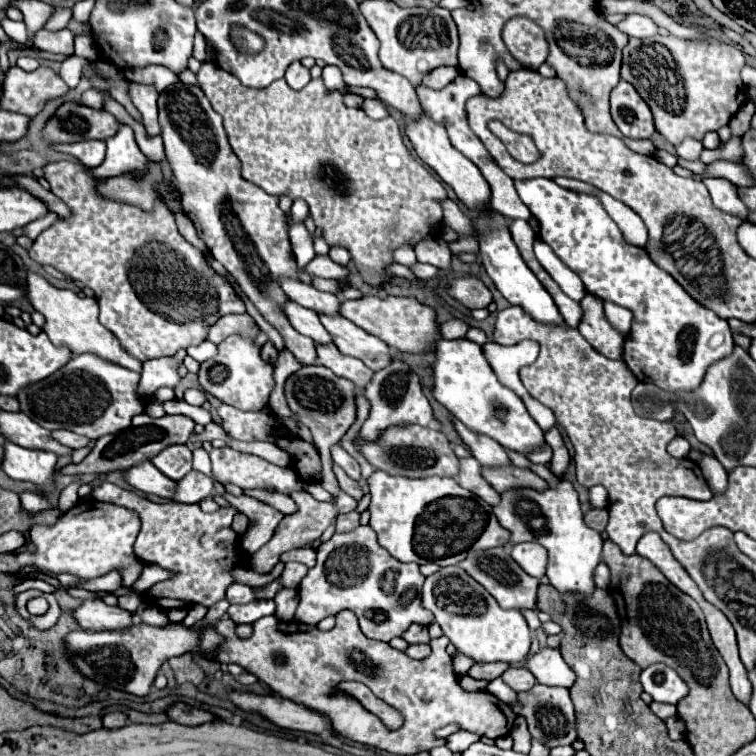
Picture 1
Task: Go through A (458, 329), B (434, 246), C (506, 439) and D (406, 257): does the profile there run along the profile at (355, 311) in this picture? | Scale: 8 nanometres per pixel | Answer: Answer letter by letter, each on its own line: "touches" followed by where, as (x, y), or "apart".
A: touches (441, 332)
B: apart
C: touches (436, 344)
D: apart

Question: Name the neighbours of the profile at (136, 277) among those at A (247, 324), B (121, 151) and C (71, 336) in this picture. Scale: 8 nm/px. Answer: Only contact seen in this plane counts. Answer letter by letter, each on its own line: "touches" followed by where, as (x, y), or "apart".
A: touches (219, 318)
B: touches (89, 173)
C: touches (112, 332)

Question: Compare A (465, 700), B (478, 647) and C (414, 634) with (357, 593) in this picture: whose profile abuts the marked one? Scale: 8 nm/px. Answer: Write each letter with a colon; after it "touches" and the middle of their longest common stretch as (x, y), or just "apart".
A: touches (360, 626)
B: touches (422, 603)
C: touches (413, 624)

